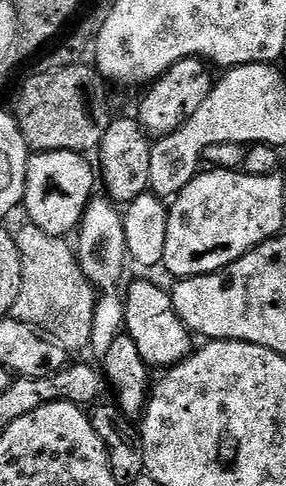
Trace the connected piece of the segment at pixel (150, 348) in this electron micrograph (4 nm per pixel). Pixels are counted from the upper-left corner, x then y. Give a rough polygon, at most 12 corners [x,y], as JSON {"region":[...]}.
{"region":[[125,288],[125,334],[146,366],[192,353],[167,288]]}

